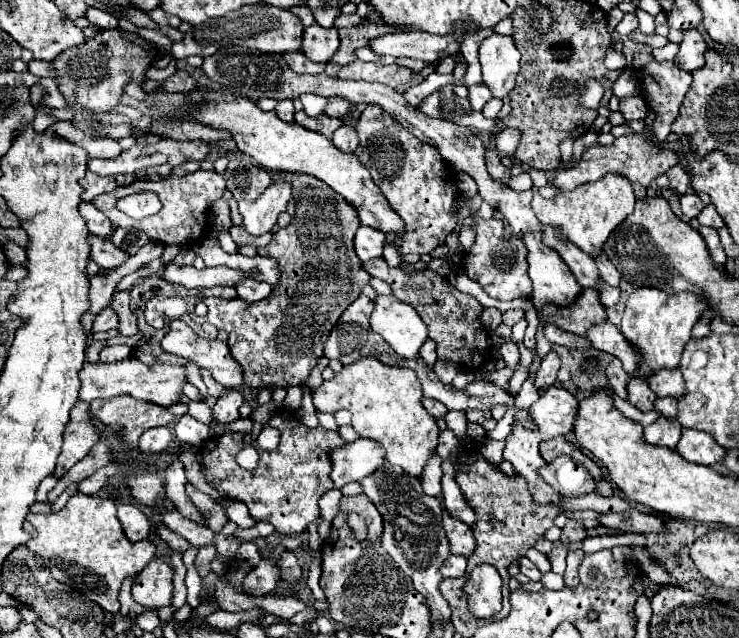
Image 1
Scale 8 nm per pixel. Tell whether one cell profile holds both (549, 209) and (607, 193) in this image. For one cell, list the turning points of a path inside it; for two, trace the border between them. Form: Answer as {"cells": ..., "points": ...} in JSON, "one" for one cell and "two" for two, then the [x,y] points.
{"cells":"one","points":[[579,202]]}

